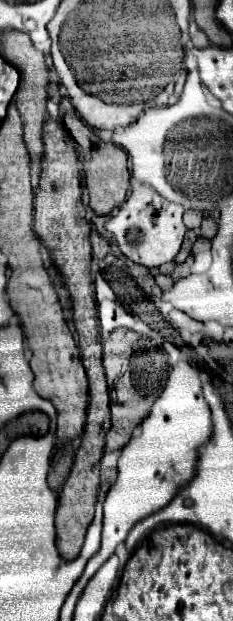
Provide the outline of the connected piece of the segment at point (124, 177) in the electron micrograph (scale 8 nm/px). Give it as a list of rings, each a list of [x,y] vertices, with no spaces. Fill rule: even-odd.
[[[63,98],[61,104],[59,104],[59,112],[61,112],[61,118],[63,118],[63,124],[65,128],[69,130],[71,138],[75,140],[77,144],[77,154],[79,154],[79,160],[83,164],[83,170],[85,170],[85,180],[87,180],[87,190],[89,190],[89,206],[95,214],[99,216],[107,216],[111,214],[117,206],[121,206],[127,198],[127,190],[129,190],[129,168],[127,168],[127,154],[123,148],[115,146],[115,144],[109,144],[109,142],[103,142],[99,140],[89,126],[85,126],[85,122],[75,114],[75,108],[71,104],[69,98]]]

